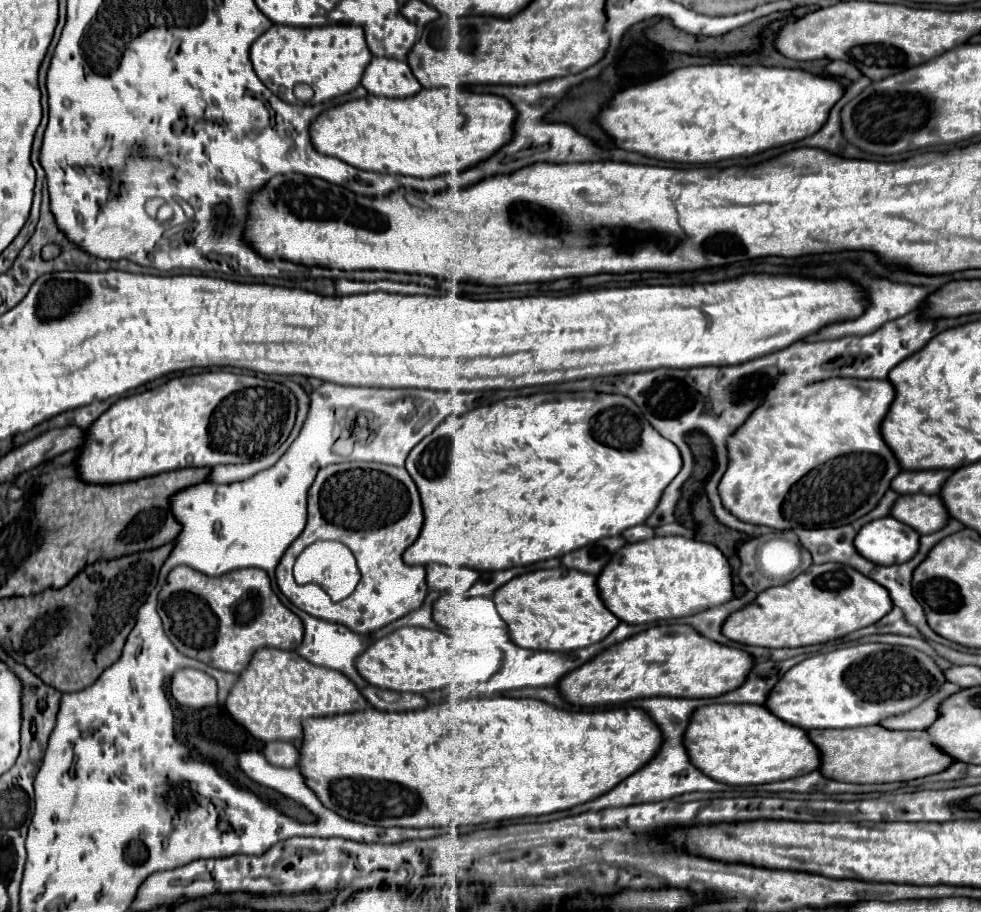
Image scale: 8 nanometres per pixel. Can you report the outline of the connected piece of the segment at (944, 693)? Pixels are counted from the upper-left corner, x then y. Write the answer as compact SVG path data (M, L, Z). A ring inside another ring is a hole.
M945 684L935 696L927 698L927 704L921 704L915 708L915 712L907 712L907 716L895 716L891 720L885 720L885 728L899 728L899 730L927 730L937 718L939 718L939 708L945 698L951 694L957 694L961 688L953 684Z

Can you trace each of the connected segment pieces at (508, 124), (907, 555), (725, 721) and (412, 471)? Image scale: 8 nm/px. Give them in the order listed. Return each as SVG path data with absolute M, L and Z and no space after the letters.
M423 88L419 94L409 98L383 98L369 94L361 100L351 100L329 108L323 112L323 116L315 118L315 124L311 124L311 140L317 144L319 152L345 160L347 164L361 170L383 174L393 172L413 178L435 178L451 172L463 172L473 164L491 158L495 152L499 152L499 148L511 142L515 120L517 112L503 96L451 88Z
M887 516L863 526L855 538L855 548L875 564L903 564L919 552L919 534L893 516Z
M709 704L693 712L685 732L691 762L709 778L731 786L767 784L819 770L819 748L799 726L777 718L765 706Z
M539 392L533 396L507 398L493 406L481 406L463 416L449 416L443 424L439 424L439 428L435 428L435 432L425 436L409 452L405 468L419 488L423 512L425 512L425 524L423 524L419 538L413 542L413 546L405 550L403 560L407 564L427 566L431 562L437 562L445 566L467 566L477 572L485 572L485 570L507 570L513 566L527 566L539 560L563 556L595 540L617 536L631 526L643 524L647 516L651 516L651 512L655 510L655 504L659 504L665 488L681 472L683 458L679 454L679 448L671 440L663 438L641 416L641 410L637 408L637 404L631 402L631 398L627 396L599 394L599 392Z

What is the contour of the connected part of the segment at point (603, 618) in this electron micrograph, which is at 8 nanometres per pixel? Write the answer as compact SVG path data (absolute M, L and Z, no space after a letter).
M567 568L537 570L517 576L493 594L499 616L509 628L511 640L527 650L569 652L601 642L619 624L603 604L597 578Z

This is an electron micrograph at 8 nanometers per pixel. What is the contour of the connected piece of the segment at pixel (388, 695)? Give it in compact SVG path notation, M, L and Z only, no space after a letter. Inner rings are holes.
M367 686L361 694L369 700L369 704L383 712L401 712L401 710L421 710L427 706L427 700L421 694L399 694L391 690L383 690L375 686Z

